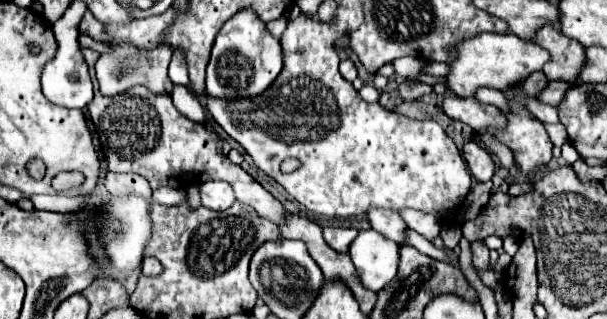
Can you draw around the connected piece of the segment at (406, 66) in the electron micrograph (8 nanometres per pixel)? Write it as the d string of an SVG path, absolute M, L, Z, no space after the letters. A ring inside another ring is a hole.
M399 58L393 62L393 68L395 68L395 74L405 78L405 76L421 74L421 64L425 64L425 62L419 62L417 58Z

